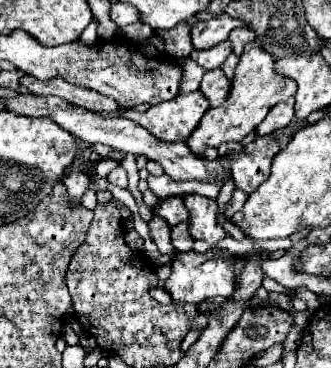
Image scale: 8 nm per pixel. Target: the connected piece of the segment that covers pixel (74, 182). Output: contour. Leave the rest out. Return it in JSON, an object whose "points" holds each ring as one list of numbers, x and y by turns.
{"points":[[71,169,67,175,63,175,61,183,67,187,67,193,69,193,71,201,79,203,81,195,83,195,83,193,87,191,87,187,89,187,89,177,87,177,83,171,79,171,79,169]]}

